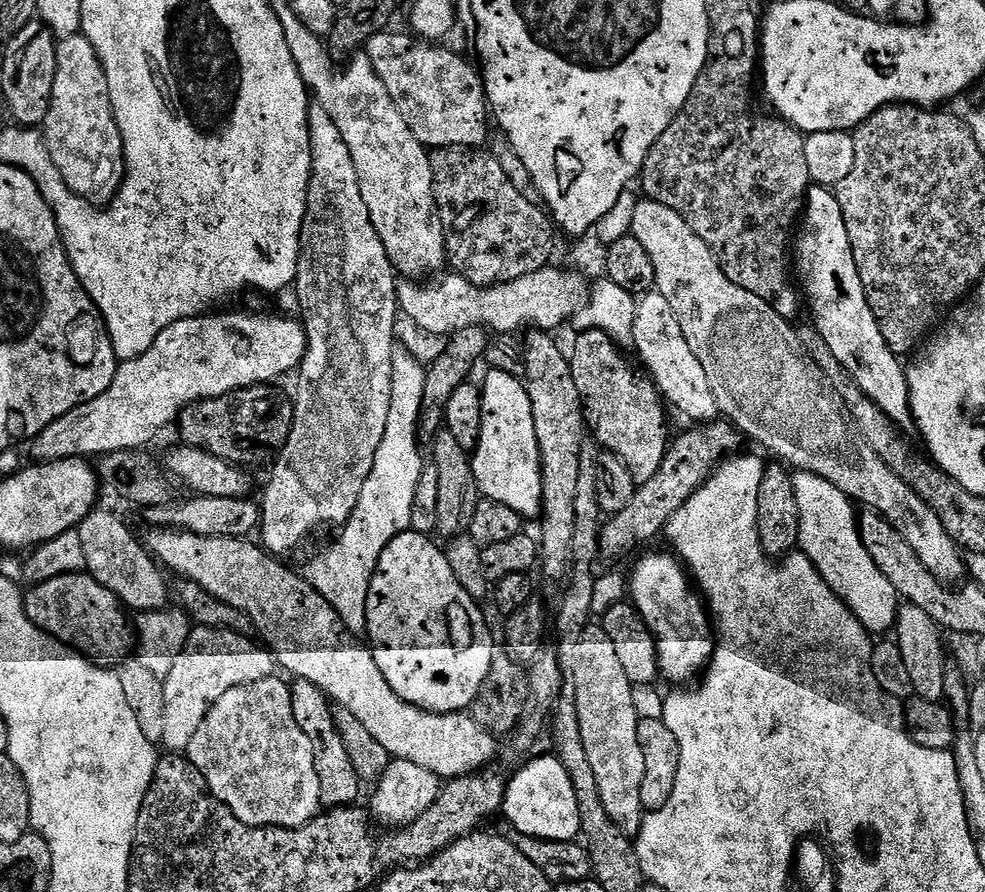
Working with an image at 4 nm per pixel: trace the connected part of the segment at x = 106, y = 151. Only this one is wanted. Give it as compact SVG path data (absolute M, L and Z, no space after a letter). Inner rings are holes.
M83 34L65 36L56 45L56 73L50 110L42 125L48 159L54 162L64 185L90 206L107 206L124 180L124 147L112 113L110 90L102 62Z

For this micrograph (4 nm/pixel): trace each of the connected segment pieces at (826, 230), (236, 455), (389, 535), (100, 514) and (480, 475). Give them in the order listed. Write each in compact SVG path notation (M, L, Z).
M809 187L804 197L802 223L794 244L794 268L796 272L800 271L807 307L808 304L812 307L811 323L822 334L831 353L838 358L838 362L850 373L869 400L878 406L882 414L886 414L886 418L892 420L900 430L911 429L914 421L908 401L908 373L901 357L893 354L886 346L886 338L882 338L874 310L870 310L862 278L858 278L850 234L846 234L842 206L838 206L838 198L831 187Z
M256 384L253 388L240 388L218 398L196 400L185 406L178 417L180 440L192 448L201 448L229 464L271 465L288 441L292 429L294 404L276 389L276 386Z
M395 341L391 348L390 412L387 414L386 434L374 458L369 478L363 484L358 506L352 511L336 544L330 545L321 556L312 560L306 579L330 602L338 618L353 634L368 630L368 591L382 550L400 532L410 527L414 493L421 470L426 467L420 456L418 426L423 391L425 365L421 364L402 343Z
M95 508L81 521L76 531L82 542L87 573L110 589L129 611L158 612L169 607L168 584L164 581L161 565L147 547L138 542L120 517L108 510Z
M493 370L488 374L482 381L480 440L470 456L476 485L480 487L481 497L510 506L520 517L539 517L544 506L542 470L525 381Z

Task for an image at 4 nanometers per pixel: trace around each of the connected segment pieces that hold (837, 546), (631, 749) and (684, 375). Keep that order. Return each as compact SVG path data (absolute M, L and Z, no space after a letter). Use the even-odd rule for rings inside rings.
M797 471L792 481L800 515L799 551L808 556L818 574L822 574L826 586L842 598L869 634L891 633L896 627L898 597L894 586L890 586L890 578L874 566L874 558L870 558L866 546L862 546L858 512L853 501L838 490L838 486L813 472Z
M589 626L578 642L570 649L572 655L572 672L570 668L570 679L576 687L576 705L578 706L578 730L582 732L582 746L586 748L586 759L590 762L591 769L594 770L594 782L598 784L598 794L601 795L602 805L606 808L606 813L617 824L625 835L635 837L640 831L640 825L644 822L645 813L642 811L640 803L642 778L646 774L645 759L642 756L642 747L638 742L638 724L641 719L641 713L636 713L636 696L634 693L634 685L630 682L630 678L626 678L626 670L622 670L622 662L618 659L618 653L614 651L614 646L610 643L610 638L606 638L606 630L603 626Z
M659 290L645 292L637 299L632 344L640 354L639 363L645 364L643 367L647 375L652 377L661 397L671 407L673 404L682 415L689 416L692 422L711 422L717 419L714 390L710 390L706 370L702 370L702 362L698 362L694 350L690 350L686 334L682 334L682 326L678 326L674 310L670 310L670 302L666 302Z

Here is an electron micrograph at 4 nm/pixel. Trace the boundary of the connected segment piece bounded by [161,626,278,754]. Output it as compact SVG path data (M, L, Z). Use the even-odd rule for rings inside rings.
M193 627L188 635L186 646L174 658L174 666L170 668L170 674L163 677L165 694L165 714L163 715L162 744L169 753L183 753L190 746L190 738L194 738L194 730L202 726L207 718L212 704L226 694L226 690L234 690L234 686L246 686L250 682L265 680L277 671L278 665L275 656L268 651L267 647L259 643L251 644L248 636L239 636L236 632L223 632L220 628Z

